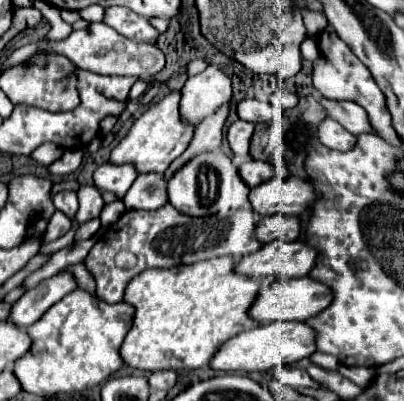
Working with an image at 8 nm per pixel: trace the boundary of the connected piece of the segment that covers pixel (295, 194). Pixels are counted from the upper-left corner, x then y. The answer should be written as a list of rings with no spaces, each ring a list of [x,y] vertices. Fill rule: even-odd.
[[[301,177],[269,179],[249,193],[251,209],[255,215],[299,215],[311,207],[315,199],[315,187],[311,181]]]

